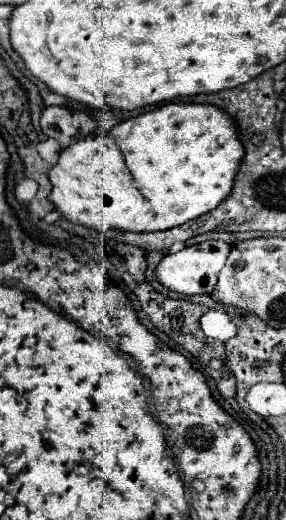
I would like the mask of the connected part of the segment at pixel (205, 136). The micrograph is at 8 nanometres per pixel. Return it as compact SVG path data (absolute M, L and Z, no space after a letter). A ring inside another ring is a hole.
M164 103L156 110L118 124L106 134L86 136L64 148L58 164L50 170L50 200L66 220L98 232L108 232L110 228L156 232L180 226L214 210L232 192L244 156L244 146L238 134L232 116L212 104Z

